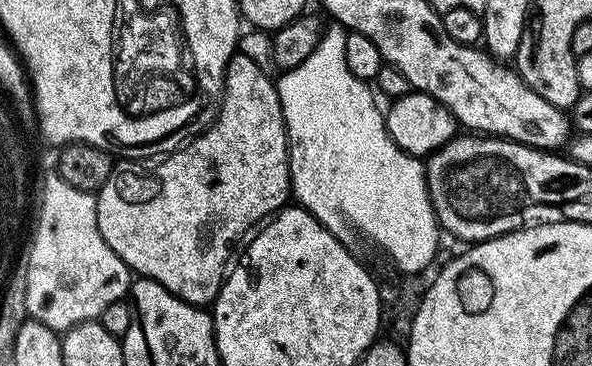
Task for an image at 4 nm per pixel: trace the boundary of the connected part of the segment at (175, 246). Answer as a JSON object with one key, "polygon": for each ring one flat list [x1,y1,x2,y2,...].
{"polygon":[[236,53,226,62,218,115,194,138,198,139,156,164,147,175,142,171,115,170,96,198,100,233,112,253,129,265,135,276,156,281,184,302,205,308,213,304,228,274,234,242,250,226,253,228,275,211,281,211,292,195,290,144,282,116,282,97,275,80,266,76,265,69,252,56]]}

